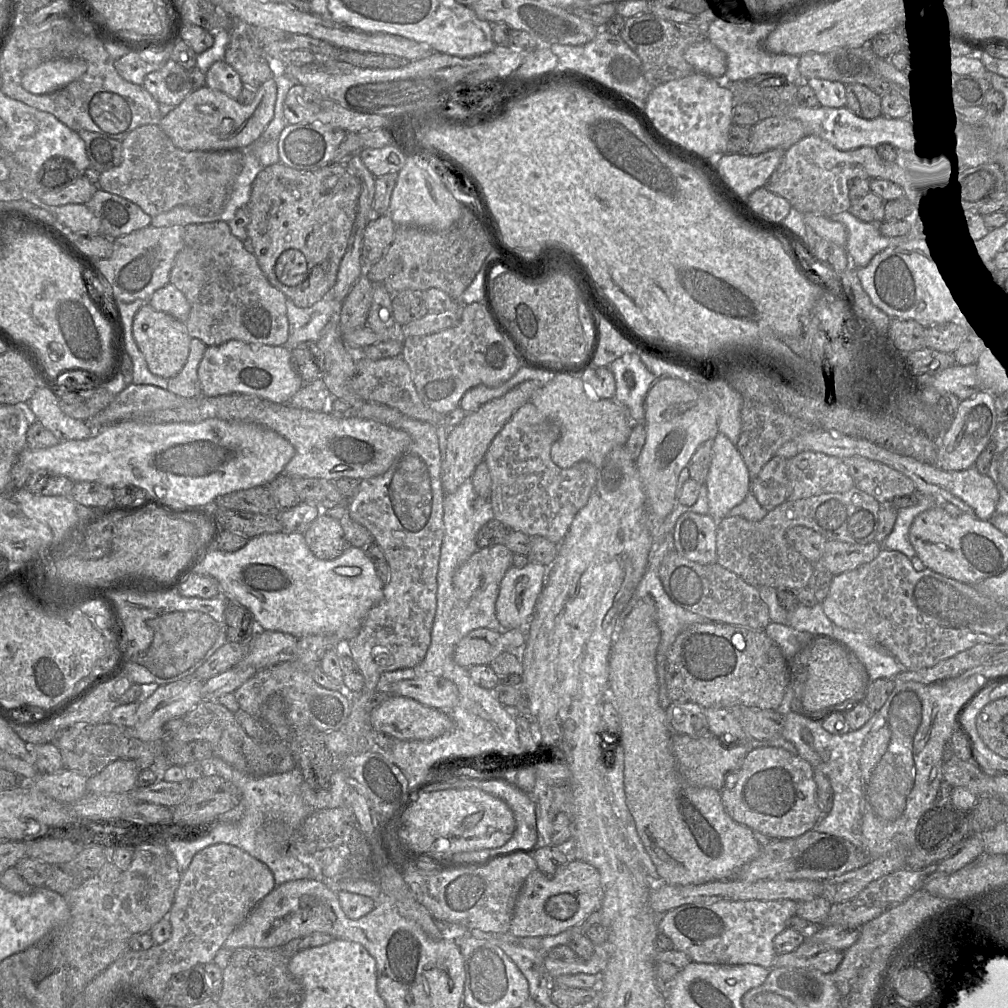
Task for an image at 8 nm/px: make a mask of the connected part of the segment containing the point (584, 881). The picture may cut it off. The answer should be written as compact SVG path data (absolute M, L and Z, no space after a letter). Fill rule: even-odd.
M568 861L553 875L546 875L536 869L527 876L517 897L509 933L515 937L558 935L598 911L601 901L600 874L587 862Z

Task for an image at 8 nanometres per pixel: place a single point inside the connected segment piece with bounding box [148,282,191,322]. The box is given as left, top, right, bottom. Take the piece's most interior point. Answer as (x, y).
(168, 299)

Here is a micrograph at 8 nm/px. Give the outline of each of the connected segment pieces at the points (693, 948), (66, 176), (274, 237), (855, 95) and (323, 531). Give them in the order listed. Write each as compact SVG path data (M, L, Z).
M793 900L718 901L713 904L686 904L659 916L659 932L667 936L674 949L684 952L692 962L716 965L759 965L774 967L777 953L774 938L784 931L787 921L797 915L798 902Z
M60 156L51 157L43 163L37 174L39 193L58 192L79 177L80 171L71 160Z
M278 162L264 167L256 176L246 207L249 214L246 228L248 239L270 284L297 307L311 307L335 285L356 219L360 192L359 180L348 171L345 164L340 163L331 163L316 170L296 170Z
M860 83L845 85L847 98L845 107L864 119L875 119L883 115L882 96Z
M319 515L304 533L311 552L320 560L334 560L350 546L340 521Z

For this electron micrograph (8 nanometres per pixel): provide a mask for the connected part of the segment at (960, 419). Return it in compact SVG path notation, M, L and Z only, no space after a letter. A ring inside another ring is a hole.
M981 391L974 397L962 400L945 433L941 438L934 439L937 442L935 465L945 471L965 470L972 467L990 442L997 425L994 395Z

